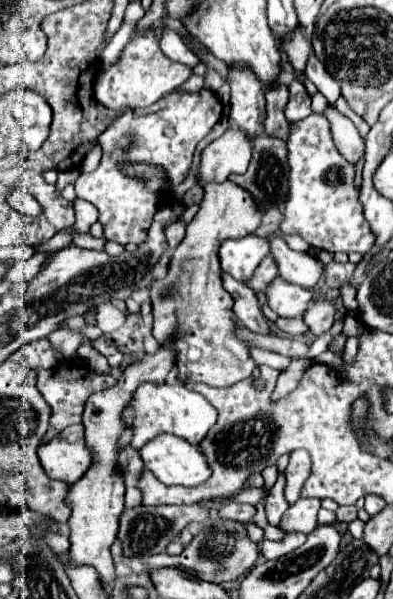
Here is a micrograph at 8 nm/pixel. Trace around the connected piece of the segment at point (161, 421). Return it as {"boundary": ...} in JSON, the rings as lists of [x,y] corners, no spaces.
{"boundary":[[[144,382],[138,386],[138,390],[132,396],[132,402],[124,408],[122,418],[134,432],[134,448],[142,448],[150,438],[154,438],[160,432],[176,434],[190,444],[200,444],[204,434],[210,430],[210,426],[216,422],[216,410],[210,406],[200,394],[188,390],[186,386],[170,386],[170,384],[154,384]]]}

